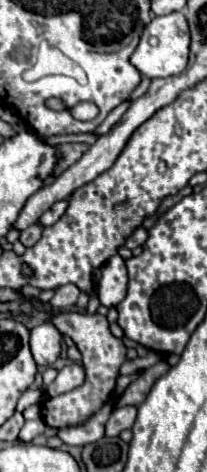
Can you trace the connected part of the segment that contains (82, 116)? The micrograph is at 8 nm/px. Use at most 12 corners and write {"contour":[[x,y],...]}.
{"contour":[[84,102],[71,109],[77,120],[88,121],[98,115],[95,104]]}

